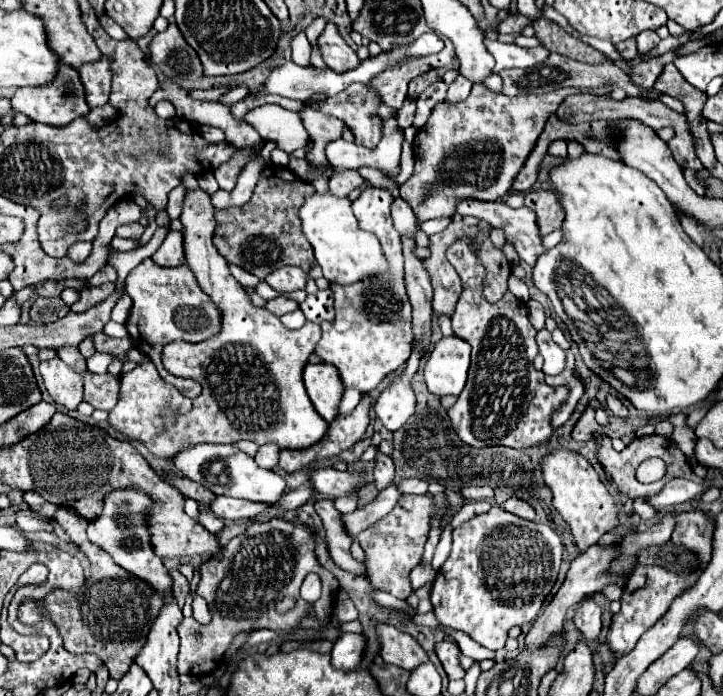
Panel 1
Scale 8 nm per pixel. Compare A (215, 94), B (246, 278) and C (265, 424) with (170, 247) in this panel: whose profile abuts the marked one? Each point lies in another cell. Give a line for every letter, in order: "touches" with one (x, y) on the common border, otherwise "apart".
A: apart
B: apart
C: touches (183, 247)

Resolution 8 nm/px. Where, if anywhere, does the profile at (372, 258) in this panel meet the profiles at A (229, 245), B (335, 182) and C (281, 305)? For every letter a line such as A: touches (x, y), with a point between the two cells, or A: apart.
A: touches (305, 236)
B: touches (337, 194)
C: apart

